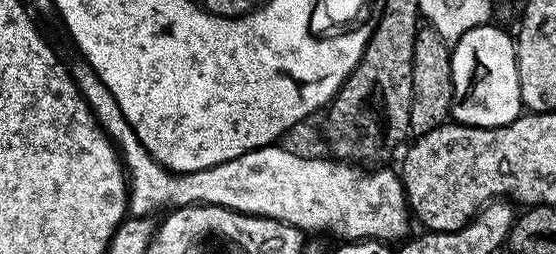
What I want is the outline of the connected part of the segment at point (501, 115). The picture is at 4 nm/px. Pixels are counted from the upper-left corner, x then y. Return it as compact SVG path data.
M487 23L467 30L453 44L451 59L452 73L452 114L451 118L468 127L504 127L514 122L522 113L521 90L516 78L516 43L513 34L506 32L494 23Z

